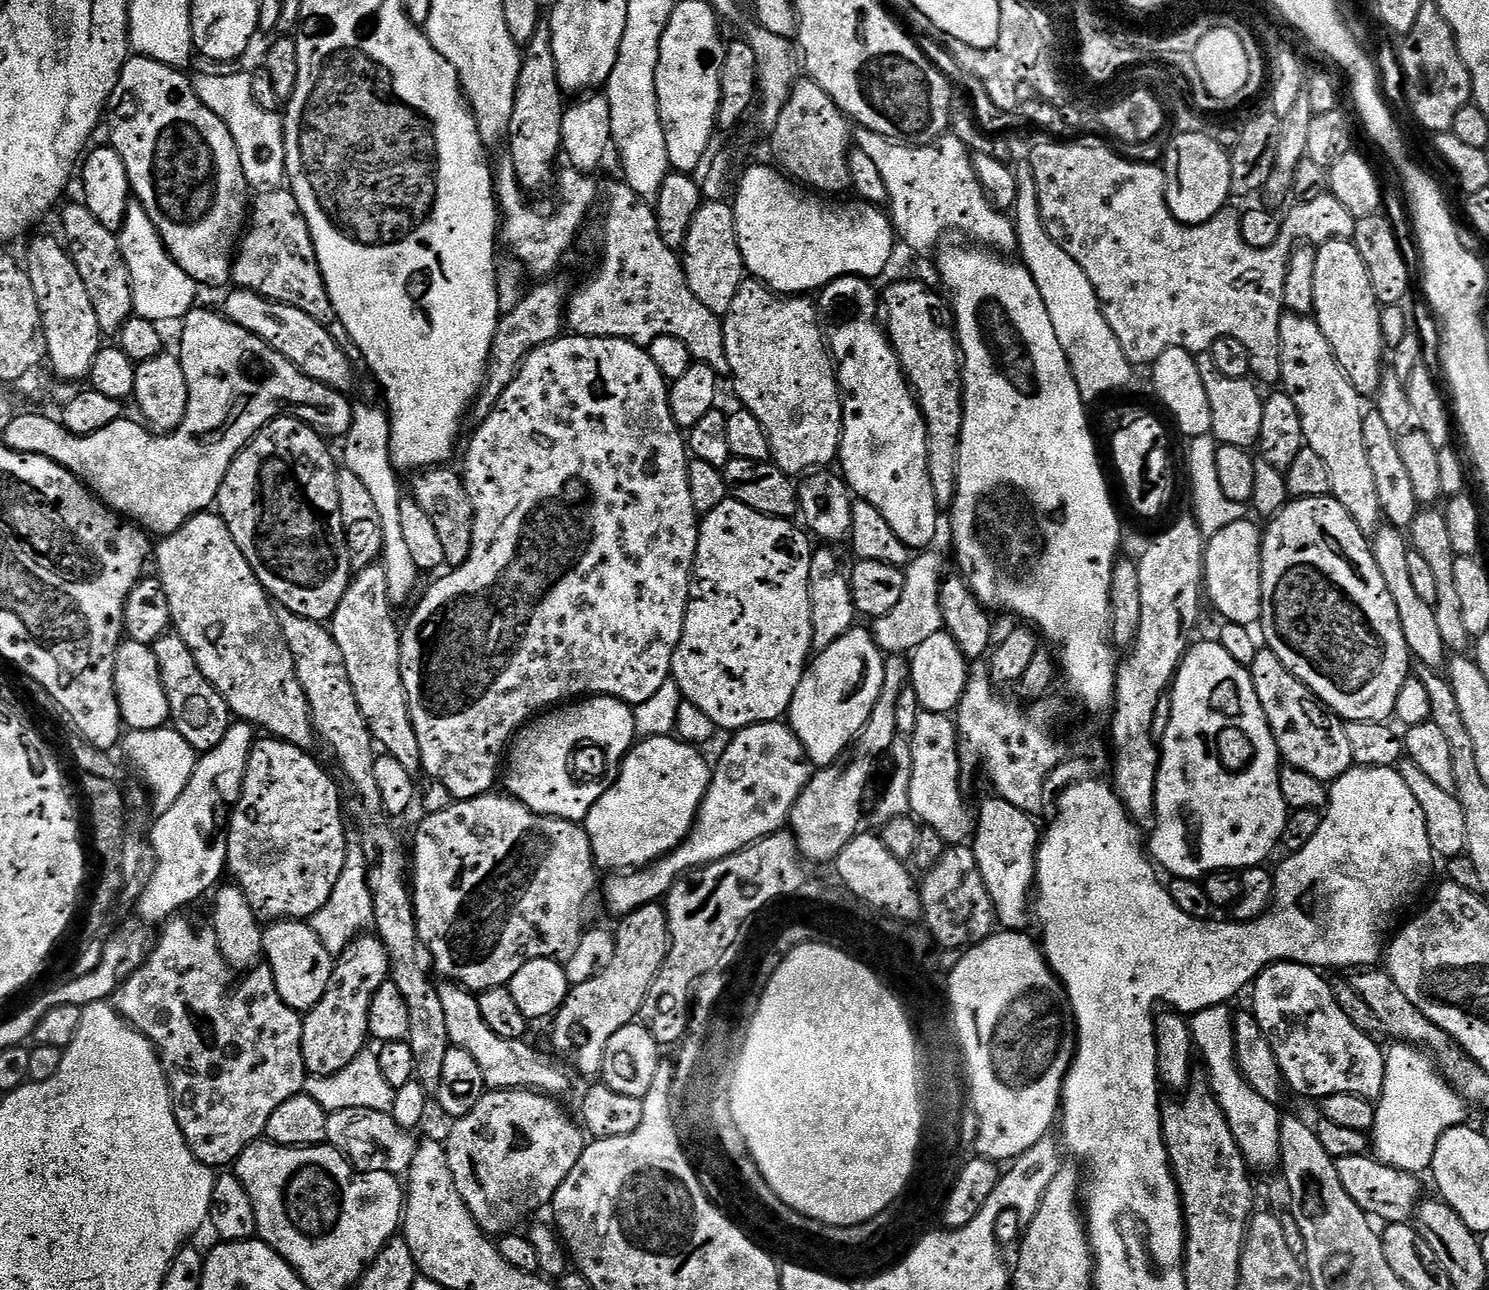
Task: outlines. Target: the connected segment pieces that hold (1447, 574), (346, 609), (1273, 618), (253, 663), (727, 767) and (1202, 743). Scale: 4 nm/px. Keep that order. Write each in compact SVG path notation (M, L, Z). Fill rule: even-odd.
M1428 506L1418 511L1414 522L1406 529L1406 535L1410 541L1411 551L1422 554L1422 558L1426 558L1426 563L1434 573L1438 585L1438 602L1434 605L1434 618L1442 629L1442 642L1446 642L1446 646L1453 653L1467 653L1470 648L1470 637L1462 619L1462 602L1454 582L1454 562L1457 554L1454 545L1450 543L1450 526L1446 526L1443 511L1436 506Z
M373 562L361 568L348 583L338 610L334 610L330 631L342 658L346 662L346 674L358 698L358 710L368 724L373 741L380 744L385 753L393 756L411 776L419 777L422 772L422 750L418 746L418 734L410 718L410 706L406 686L402 682L400 665L401 625L392 617L394 606L386 586L386 570L383 563Z
M1319 496L1318 498L1302 498L1301 500L1293 499L1288 502L1267 521L1267 526L1263 529L1263 540L1261 542L1261 616L1259 622L1266 634L1267 648L1274 654L1278 654L1278 658L1282 662L1282 666L1286 666L1286 670L1290 670L1290 674L1294 674L1294 678L1298 678L1303 682L1309 690L1318 699L1320 699L1326 707L1332 709L1341 720L1347 722L1349 720L1357 720L1358 722L1378 722L1379 724L1391 721L1396 714L1396 703L1398 702L1398 694L1402 690L1402 686L1410 679L1408 672L1408 664L1410 665L1410 653L1406 646L1406 638L1402 634L1402 622L1398 622L1398 606L1394 606L1394 598L1390 598L1390 590L1386 586L1386 578L1382 578L1382 570L1378 570L1378 562L1374 562L1374 554L1370 547L1369 537L1362 534L1362 530L1358 530L1358 526L1354 526L1354 518L1350 518L1350 514L1346 514L1346 510L1342 510L1340 503L1333 496Z
M215 511L199 512L197 516L190 517L178 531L163 537L157 544L160 545L157 548L155 545L154 548L154 564L156 560L156 568L160 571L157 572L158 578L166 590L166 598L170 598L172 628L180 635L182 642L186 642L186 646L190 646L190 654L194 654L194 662L198 662L198 670L202 670L202 674L206 674L206 678L214 686L214 690L218 690L218 694L222 694L222 698L228 703L229 712L232 713L233 717L239 718L241 721L247 722L257 729L265 728L268 731L265 733L269 737L284 740L287 744L293 744L305 750L315 749L318 744L318 737L312 728L312 711L306 702L306 694L302 690L302 682L298 682L298 674L294 668L294 654L290 654L290 646L280 629L273 601L268 593L265 592L264 587L258 582L258 578L254 574L250 562L246 562L242 550L238 550L238 542L234 542L226 522Z
M784 722L755 724L749 728L739 729L733 736L736 737L725 746L720 761L711 769L708 793L700 804L696 822L688 833L688 837L673 852L669 852L667 856L654 861L648 867L628 870L623 874L612 874L609 875L612 877L605 884L603 881L602 900L604 896L609 910L616 915L616 918L629 916L635 908L663 901L677 880L689 870L703 868L706 864L713 864L730 854L740 852L758 843L764 836L773 836L789 823L794 802L800 797L810 779L810 764L805 757L799 738Z
M1219 642L1212 644L1193 643L1188 652L1184 655L1184 661L1180 663L1180 668L1176 671L1175 677L1170 685L1170 722L1162 734L1158 747L1160 750L1160 769L1156 779L1156 814L1154 825L1156 829L1152 832L1152 844L1150 840L1150 856L1161 869L1168 871L1169 877L1181 876L1191 880L1200 880L1209 872L1221 870L1243 870L1254 868L1265 863L1264 859L1275 850L1284 839L1284 831L1288 825L1290 809L1286 801L1282 798L1282 786L1280 785L1280 770L1282 767L1282 757L1274 734L1266 722L1266 714L1262 710L1262 702L1258 702L1258 694L1254 690L1252 673L1245 665L1234 662L1230 654Z

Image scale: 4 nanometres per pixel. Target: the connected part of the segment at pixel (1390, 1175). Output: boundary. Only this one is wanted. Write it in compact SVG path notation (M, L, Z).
M1372 1154L1337 1159L1336 1169L1338 1178L1342 1178L1342 1186L1346 1186L1346 1194L1350 1194L1350 1198L1354 1198L1354 1202L1358 1202L1360 1209L1369 1217L1377 1216L1384 1220L1385 1225L1407 1224L1415 1217L1422 1199L1421 1177L1417 1173L1398 1170L1377 1160Z

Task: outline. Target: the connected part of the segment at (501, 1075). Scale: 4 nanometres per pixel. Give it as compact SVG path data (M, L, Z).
M451 982L441 983L439 989L446 1017L446 1034L449 1045L466 1050L466 1054L470 1054L470 1058L474 1058L474 1062L478 1062L478 1070L482 1070L482 1074L487 1078L486 1084L489 1089L531 1090L546 1093L553 1098L564 1098L570 1088L569 1078L560 1069L548 1063L547 1058L538 1049L531 1048L527 1039L498 1038L498 1034L494 1034L494 1030L490 1030L490 1026L486 1026L485 1020L482 1019L482 1010L478 1010L476 1001L477 993L470 992L462 985Z

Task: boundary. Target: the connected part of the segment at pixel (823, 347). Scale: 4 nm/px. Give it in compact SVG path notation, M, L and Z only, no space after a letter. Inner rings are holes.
M745 278L738 286L738 294L734 294L734 302L730 302L730 310L723 316L726 358L728 359L728 372L732 376L732 388L736 391L739 403L762 422L762 430L766 430L766 438L770 442L772 460L786 475L793 478L803 477L805 474L823 469L837 459L840 454L840 435L844 433L844 402L840 394L840 381L838 369L830 355L829 345L826 343L826 332L820 329L820 316L811 304L809 297L804 294L781 294L773 292L767 284L761 284L755 278Z

